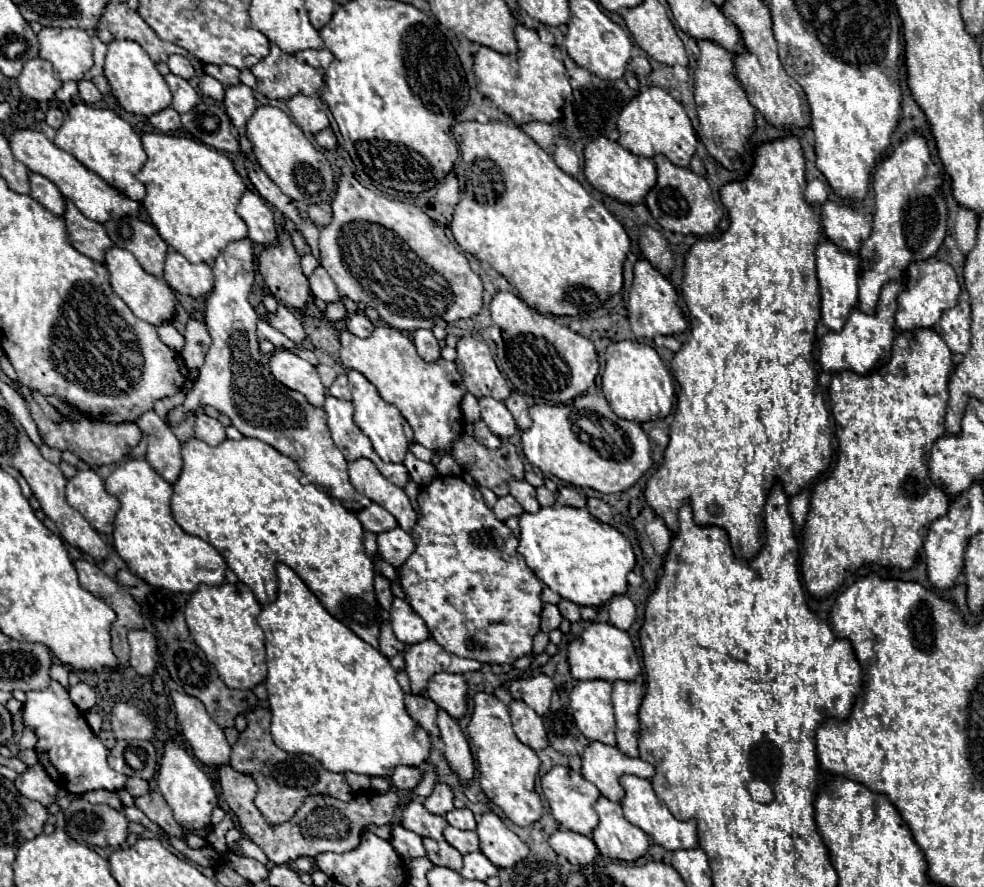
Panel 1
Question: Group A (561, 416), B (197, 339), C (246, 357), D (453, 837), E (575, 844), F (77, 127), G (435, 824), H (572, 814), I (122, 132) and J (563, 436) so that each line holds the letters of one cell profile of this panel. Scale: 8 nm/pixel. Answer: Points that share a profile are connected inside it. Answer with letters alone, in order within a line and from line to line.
A J
B
C
D
E
F I
G
H

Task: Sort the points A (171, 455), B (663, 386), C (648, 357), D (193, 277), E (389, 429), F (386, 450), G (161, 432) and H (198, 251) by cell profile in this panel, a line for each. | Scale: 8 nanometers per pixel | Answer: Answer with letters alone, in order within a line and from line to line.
A G
B C
D
E F
H

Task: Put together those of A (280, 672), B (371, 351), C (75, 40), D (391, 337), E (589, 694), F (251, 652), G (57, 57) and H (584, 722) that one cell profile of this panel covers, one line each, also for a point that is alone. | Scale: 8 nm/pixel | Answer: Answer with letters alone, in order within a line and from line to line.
A
B D
C G
E H
F

